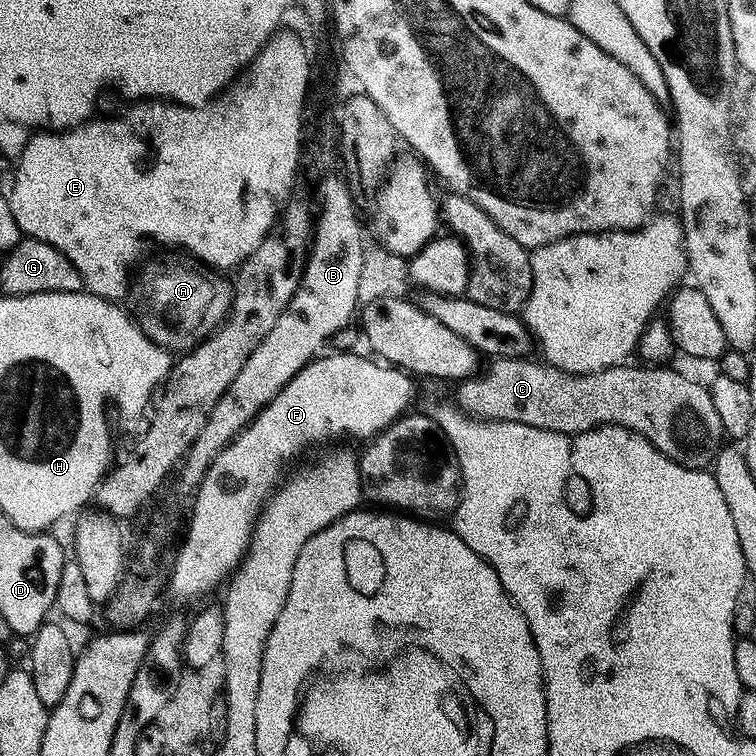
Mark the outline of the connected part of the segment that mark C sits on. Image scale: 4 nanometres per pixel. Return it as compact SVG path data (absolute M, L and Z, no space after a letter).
M496 358L489 363L492 365L485 372L477 371L467 380L459 381L455 385L455 407L465 416L475 416L478 420L518 422L534 426L538 430L561 432L569 438L605 426L628 428L639 436L645 436L663 456L669 456L674 462L684 464L687 468L707 469L722 447L725 439L724 427L722 418L718 416L718 409L714 406L711 391L705 385L703 388L698 381L675 372L672 366L631 368L631 363L625 362L601 372L563 372L539 359L528 359Z

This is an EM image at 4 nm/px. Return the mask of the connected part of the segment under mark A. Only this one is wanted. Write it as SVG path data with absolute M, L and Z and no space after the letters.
M156 260L148 265L145 263L139 269L140 277L137 280L135 277L130 288L131 299L136 299L136 323L159 348L167 348L172 354L183 354L195 348L201 340L205 340L210 333L220 327L220 323L232 307L232 284L224 281L219 271L196 262L188 263L192 264L183 264L180 260Z

